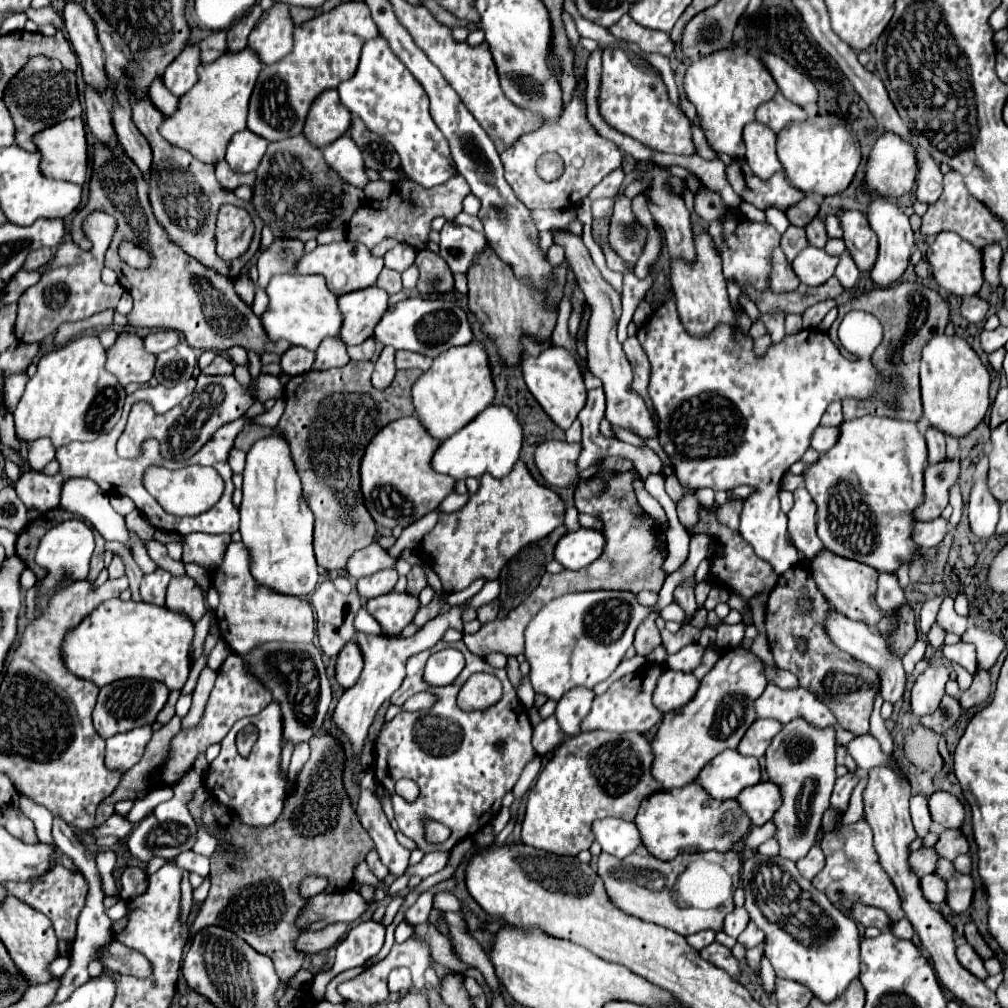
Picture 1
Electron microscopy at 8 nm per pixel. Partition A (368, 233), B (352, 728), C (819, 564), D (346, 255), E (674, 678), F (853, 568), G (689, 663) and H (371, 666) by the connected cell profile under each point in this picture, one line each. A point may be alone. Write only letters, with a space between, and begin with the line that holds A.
A
B H
C F
D
E
G

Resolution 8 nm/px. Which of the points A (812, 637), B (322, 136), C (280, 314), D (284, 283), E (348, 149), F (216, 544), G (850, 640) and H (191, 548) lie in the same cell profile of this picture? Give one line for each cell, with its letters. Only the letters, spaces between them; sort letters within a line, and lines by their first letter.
A
B
C D
E
F H
G

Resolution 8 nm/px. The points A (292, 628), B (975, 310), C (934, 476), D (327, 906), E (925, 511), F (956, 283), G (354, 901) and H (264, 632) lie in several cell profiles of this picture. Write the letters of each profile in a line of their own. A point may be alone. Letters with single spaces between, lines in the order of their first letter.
A H
B
C E
D G
F

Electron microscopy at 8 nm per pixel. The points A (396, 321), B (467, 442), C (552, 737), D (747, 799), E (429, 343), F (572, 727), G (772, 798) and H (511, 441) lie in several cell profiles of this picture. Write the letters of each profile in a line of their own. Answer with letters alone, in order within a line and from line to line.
A E
B H
C
D G
F

